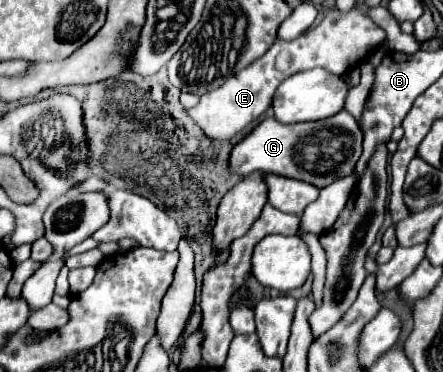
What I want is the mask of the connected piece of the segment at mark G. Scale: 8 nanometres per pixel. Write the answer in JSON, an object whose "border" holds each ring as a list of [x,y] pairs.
{"border":[[[345,108],[333,118],[305,124],[281,124],[275,118],[265,118],[233,146],[229,154],[229,170],[233,170],[237,176],[247,176],[253,172],[279,174],[285,178],[309,182],[321,190],[355,172],[355,164],[361,156],[361,142],[361,128]]]}

